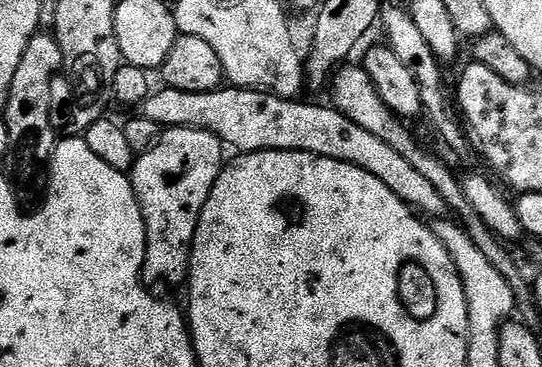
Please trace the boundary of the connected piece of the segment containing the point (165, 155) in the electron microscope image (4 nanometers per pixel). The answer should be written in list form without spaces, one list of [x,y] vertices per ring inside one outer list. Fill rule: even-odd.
[[[172,126],[160,133],[153,148],[134,159],[135,167],[129,170],[129,177],[147,233],[144,283],[168,282],[171,286],[182,287],[188,281],[191,245],[213,184],[217,184],[217,176],[223,171],[223,153],[225,147],[213,132]]]

